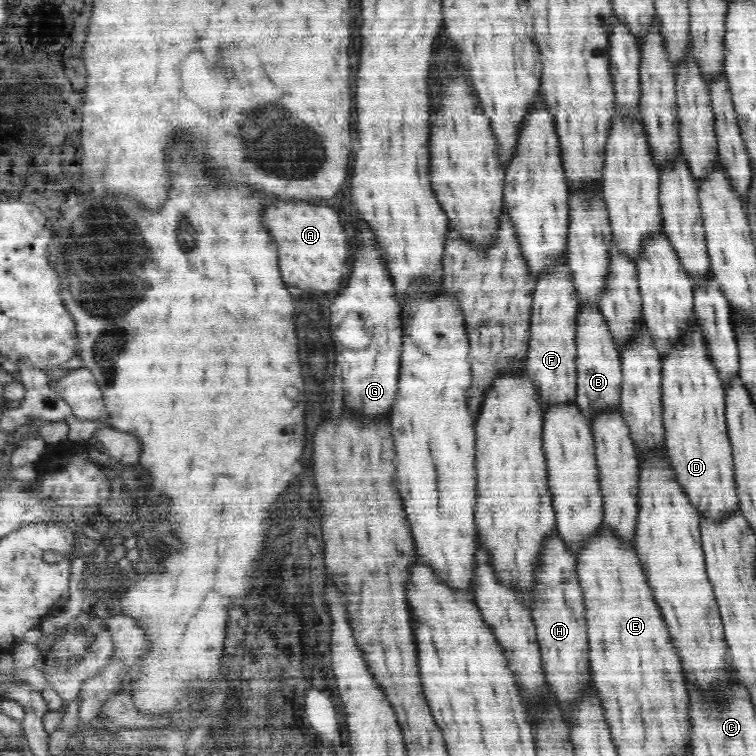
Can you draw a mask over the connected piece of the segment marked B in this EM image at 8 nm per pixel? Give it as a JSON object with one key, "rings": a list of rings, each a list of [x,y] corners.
{"rings":[[[588,303],[579,307],[577,318],[579,325],[576,326],[576,371],[578,372],[575,404],[582,412],[582,416],[591,424],[598,412],[620,412],[623,384],[621,353],[613,342],[612,334],[598,304]]]}

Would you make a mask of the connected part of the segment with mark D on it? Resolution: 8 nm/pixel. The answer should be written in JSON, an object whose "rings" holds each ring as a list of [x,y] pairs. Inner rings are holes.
{"rings":[[[695,316],[692,322],[692,334],[661,362],[665,450],[690,505],[704,520],[724,521],[740,512],[733,452],[725,422],[725,391]]]}

